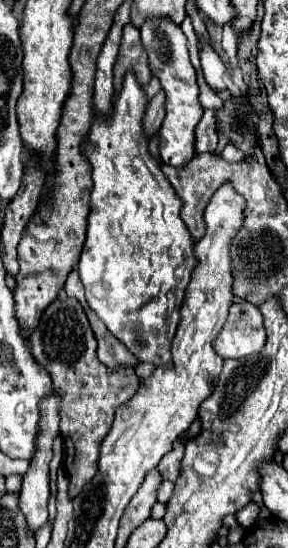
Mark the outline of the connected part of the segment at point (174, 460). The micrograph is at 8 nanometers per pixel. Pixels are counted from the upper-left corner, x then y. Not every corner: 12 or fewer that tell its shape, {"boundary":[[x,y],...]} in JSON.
{"boundary":[[184,440],[174,442],[160,460],[164,480],[176,482],[180,460],[184,456]]}

